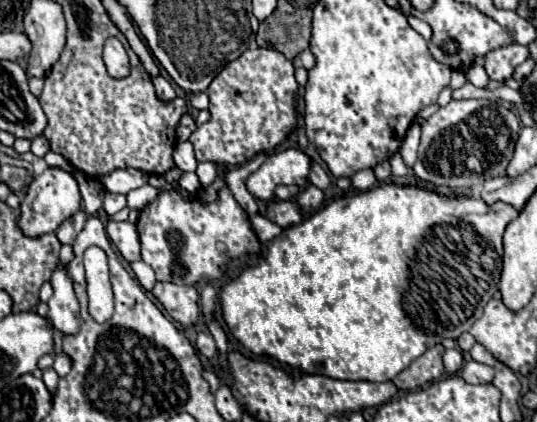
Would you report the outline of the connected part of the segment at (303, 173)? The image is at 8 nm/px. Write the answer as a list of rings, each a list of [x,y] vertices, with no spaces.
[[[289,148],[283,152],[275,152],[267,158],[265,164],[261,164],[257,172],[253,172],[245,180],[245,186],[253,198],[269,202],[275,196],[275,186],[281,184],[305,186],[309,176],[309,166],[311,158],[299,150]]]

